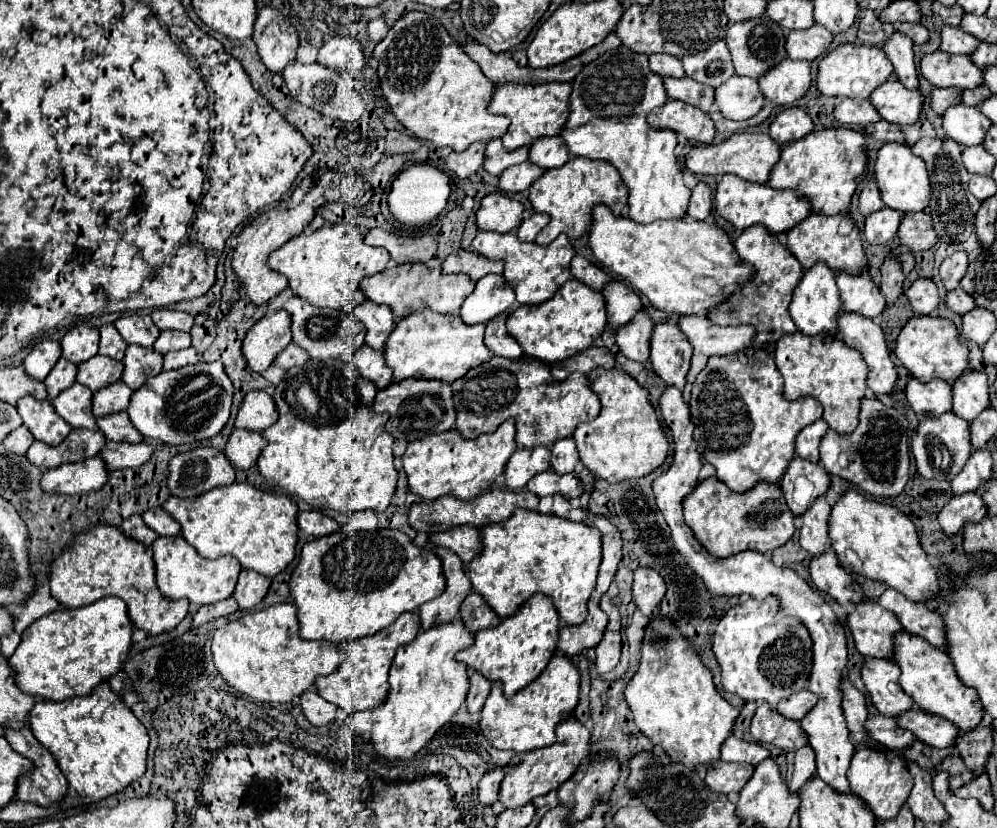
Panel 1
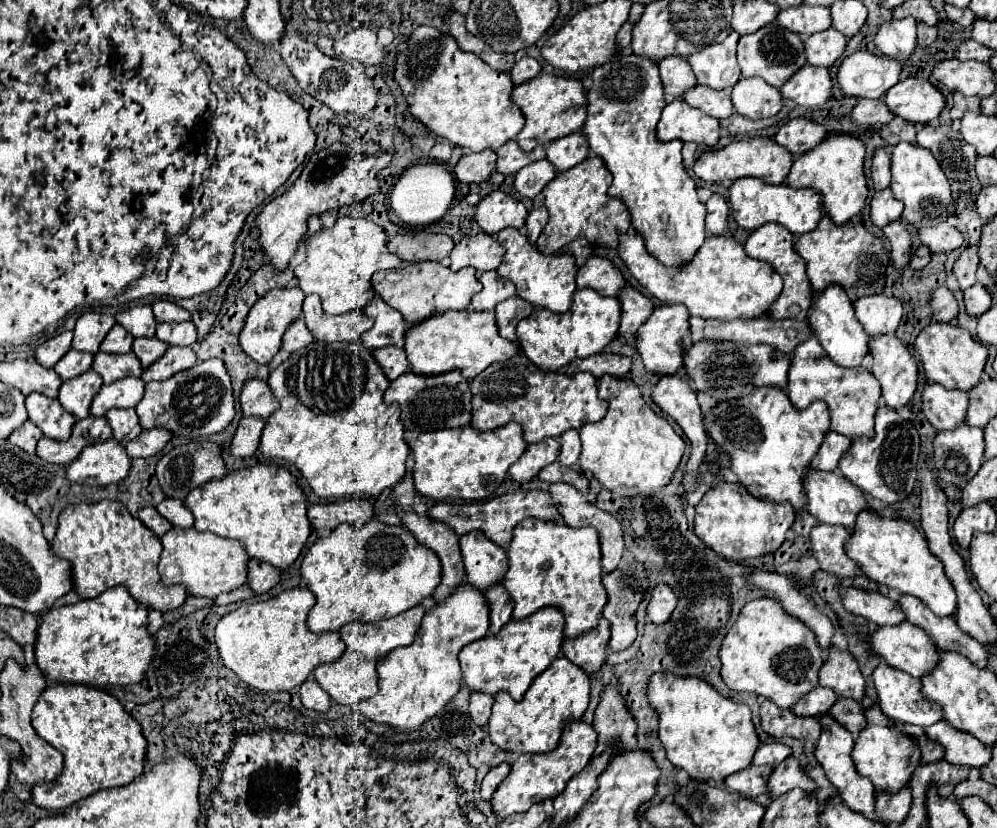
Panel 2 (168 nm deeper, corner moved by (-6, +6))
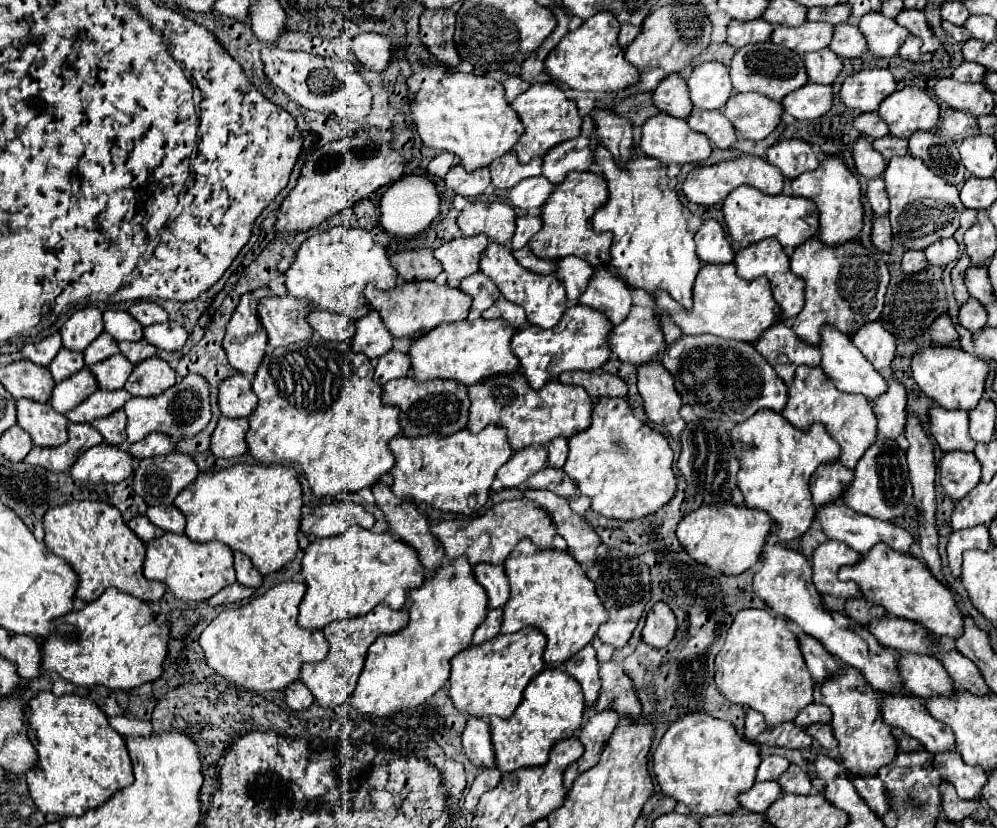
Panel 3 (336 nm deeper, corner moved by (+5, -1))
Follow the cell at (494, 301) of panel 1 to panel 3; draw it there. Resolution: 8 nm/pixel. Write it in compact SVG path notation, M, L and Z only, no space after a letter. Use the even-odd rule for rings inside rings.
M482 273L466 277L460 283L460 289L472 297L472 311L476 313L484 313L488 307L492 307L492 303L496 303L496 299L500 299L498 287Z

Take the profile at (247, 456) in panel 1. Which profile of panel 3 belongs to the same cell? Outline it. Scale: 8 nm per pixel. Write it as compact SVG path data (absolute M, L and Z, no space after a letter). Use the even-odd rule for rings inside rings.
M220 417L212 435L212 453L222 459L234 459L246 453L246 431L248 419Z

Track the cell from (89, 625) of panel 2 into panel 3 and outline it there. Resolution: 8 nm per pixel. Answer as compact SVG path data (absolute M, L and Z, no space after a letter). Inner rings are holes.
M110 587L104 591L104 595L92 603L88 603L80 611L70 611L68 615L54 619L54 625L72 625L74 633L64 635L64 633L50 633L42 639L40 647L40 667L44 671L54 671L62 679L78 685L78 687L94 687L94 685L104 685L108 689L134 689L140 687L146 681L154 681L162 675L162 661L166 657L166 645L168 645L168 623L156 623L152 609L148 603L134 599L132 595L124 595L118 589Z

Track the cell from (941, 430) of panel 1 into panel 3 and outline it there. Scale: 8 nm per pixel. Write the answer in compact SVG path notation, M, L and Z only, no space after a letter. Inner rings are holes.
M946 451L940 459L940 483L952 499L962 499L980 481L980 461L974 453Z

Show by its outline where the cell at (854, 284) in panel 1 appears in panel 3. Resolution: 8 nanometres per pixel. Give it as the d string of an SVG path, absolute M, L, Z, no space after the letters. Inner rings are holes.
M882 319L864 323L864 327L852 333L852 343L864 353L864 357L880 371L890 367L896 351L894 335L884 329Z

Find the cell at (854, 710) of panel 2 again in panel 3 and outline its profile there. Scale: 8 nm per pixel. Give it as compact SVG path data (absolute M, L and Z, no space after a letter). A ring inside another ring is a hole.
M814 723L812 727L806 727L806 733L812 735L812 737L814 737L814 739L824 747L824 749L828 749L828 751L838 747L830 723Z

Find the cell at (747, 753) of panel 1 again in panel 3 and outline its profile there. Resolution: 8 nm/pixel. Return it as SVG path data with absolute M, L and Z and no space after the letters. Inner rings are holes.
M768 755L762 759L758 773L756 773L756 781L776 781L786 769L788 769L788 759L784 757L776 757L776 755Z

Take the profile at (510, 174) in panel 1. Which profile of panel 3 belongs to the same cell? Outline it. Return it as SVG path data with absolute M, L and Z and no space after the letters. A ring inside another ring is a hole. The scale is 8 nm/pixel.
M542 175L532 179L522 179L516 187L510 189L510 201L514 207L520 209L538 209L548 199L552 189L554 185L548 183L548 179Z

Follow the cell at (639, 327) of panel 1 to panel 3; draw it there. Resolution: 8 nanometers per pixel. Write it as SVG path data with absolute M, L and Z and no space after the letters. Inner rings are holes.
M598 271L590 279L580 303L606 313L614 325L620 325L632 309L632 293L622 279L608 271Z

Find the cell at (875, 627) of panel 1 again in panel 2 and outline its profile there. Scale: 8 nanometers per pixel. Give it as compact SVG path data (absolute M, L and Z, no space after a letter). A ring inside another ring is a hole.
M909 622L879 628L871 634L871 646L887 664L915 678L923 678L939 662L939 650L931 638Z

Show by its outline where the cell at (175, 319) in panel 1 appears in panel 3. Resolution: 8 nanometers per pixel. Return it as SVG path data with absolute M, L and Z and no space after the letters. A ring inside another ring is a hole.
M152 301L134 303L134 305L128 309L128 313L130 313L136 321L140 321L142 327L148 327L148 325L154 325L154 323L164 323L164 321L168 321L168 313L166 313L160 305L152 303Z

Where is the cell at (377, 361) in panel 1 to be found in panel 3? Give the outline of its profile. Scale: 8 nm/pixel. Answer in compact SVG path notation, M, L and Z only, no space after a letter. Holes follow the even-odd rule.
M388 351L388 355L382 355L376 363L374 369L374 379L376 383L384 385L392 379L400 379L406 377L410 371L410 359L406 353L398 353L398 351Z

